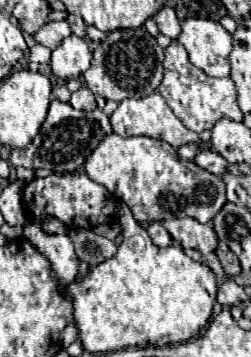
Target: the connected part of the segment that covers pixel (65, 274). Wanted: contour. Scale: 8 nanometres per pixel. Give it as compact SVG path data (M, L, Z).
M27 223L23 237L31 241L49 261L55 271L55 277L61 285L69 285L79 273L79 259L73 251L73 241L67 233L63 235L49 235L41 227Z

